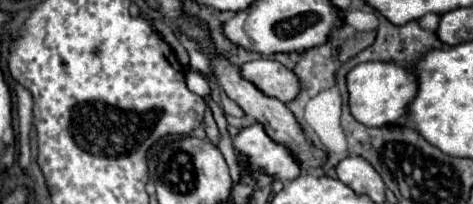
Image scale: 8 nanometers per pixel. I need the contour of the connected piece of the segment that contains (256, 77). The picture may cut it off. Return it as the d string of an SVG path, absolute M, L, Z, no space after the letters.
M256 59L244 63L240 67L240 73L244 79L252 81L262 93L276 97L282 103L290 103L300 93L300 79L296 79L296 73L284 67L280 61Z

